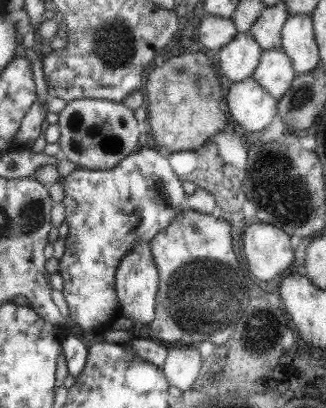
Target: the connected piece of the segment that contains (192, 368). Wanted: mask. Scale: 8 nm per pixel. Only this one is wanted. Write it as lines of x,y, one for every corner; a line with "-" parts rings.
176,346
167,350
161,368
172,388
186,391
190,389
192,381
198,377
200,365
202,361
200,361
198,351
194,351
194,347

